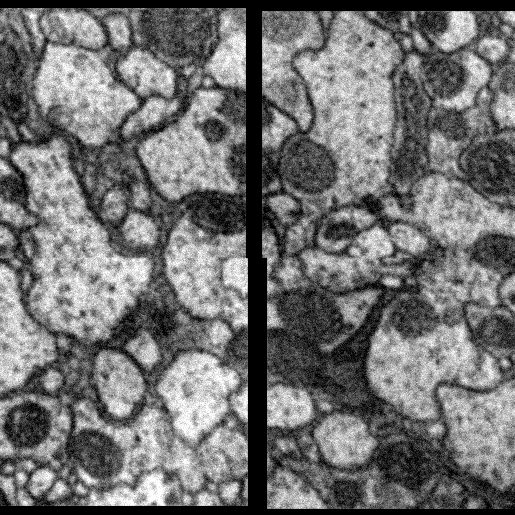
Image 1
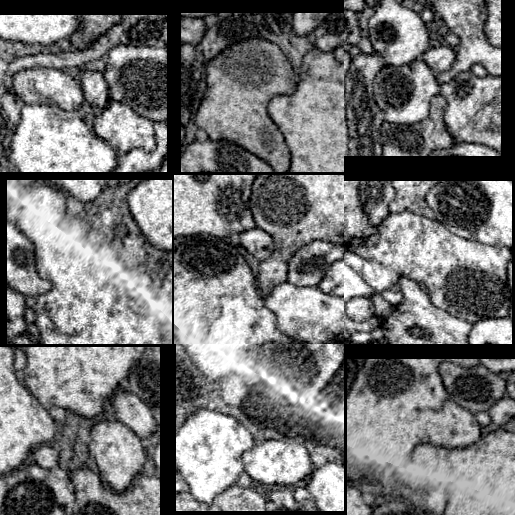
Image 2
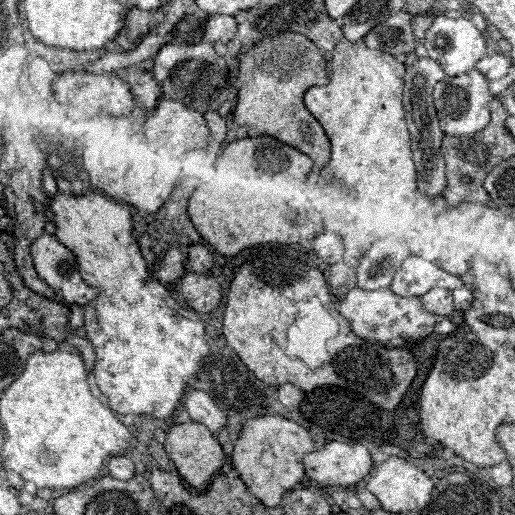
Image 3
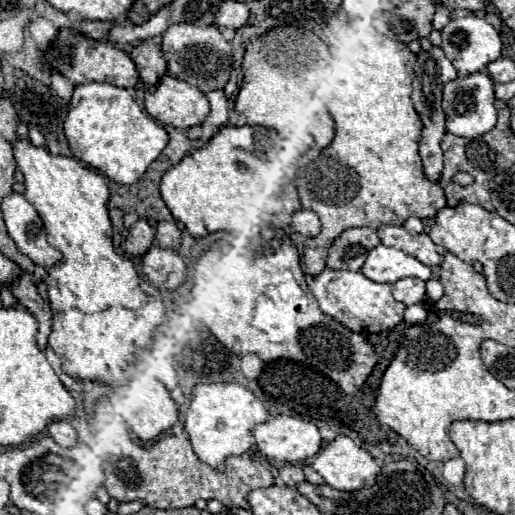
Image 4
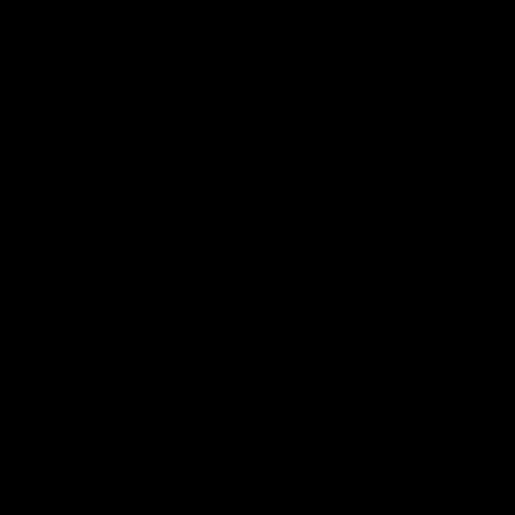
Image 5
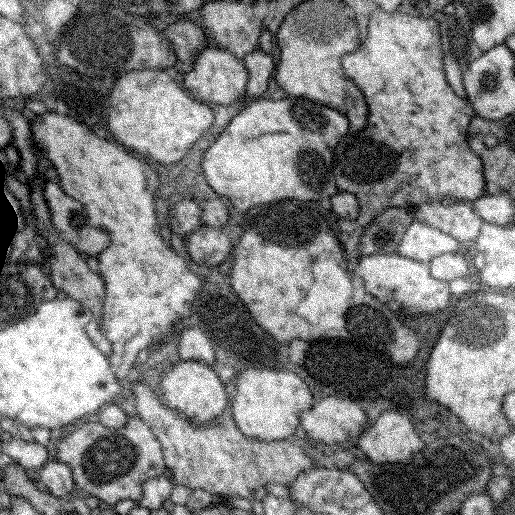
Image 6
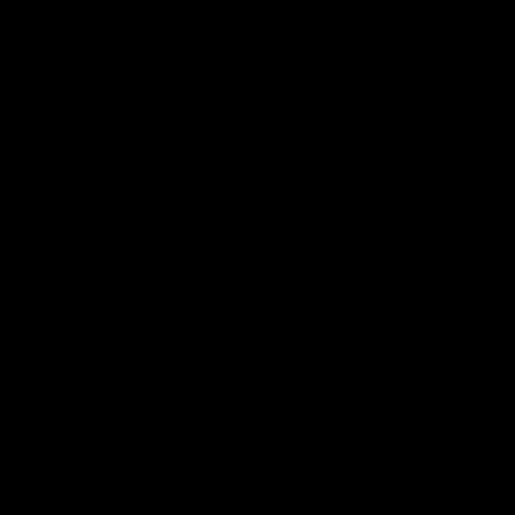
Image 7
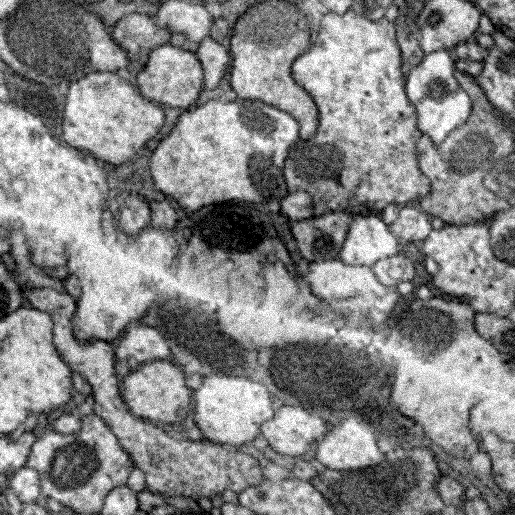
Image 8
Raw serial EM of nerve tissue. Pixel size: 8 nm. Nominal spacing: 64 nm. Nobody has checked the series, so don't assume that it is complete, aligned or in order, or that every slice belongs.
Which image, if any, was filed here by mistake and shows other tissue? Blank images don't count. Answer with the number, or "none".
none

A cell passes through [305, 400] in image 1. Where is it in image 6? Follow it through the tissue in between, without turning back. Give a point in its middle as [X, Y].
[331, 421]

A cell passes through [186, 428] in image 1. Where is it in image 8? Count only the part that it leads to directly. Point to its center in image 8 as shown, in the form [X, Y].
[229, 410]

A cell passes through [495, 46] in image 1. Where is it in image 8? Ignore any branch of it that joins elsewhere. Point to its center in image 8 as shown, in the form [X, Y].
[469, 50]

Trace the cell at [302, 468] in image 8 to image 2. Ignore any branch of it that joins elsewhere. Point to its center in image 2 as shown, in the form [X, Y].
[283, 498]

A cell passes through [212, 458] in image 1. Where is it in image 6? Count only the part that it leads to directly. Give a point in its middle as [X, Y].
[224, 461]

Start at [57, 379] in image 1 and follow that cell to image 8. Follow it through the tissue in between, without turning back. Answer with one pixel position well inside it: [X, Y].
[68, 425]

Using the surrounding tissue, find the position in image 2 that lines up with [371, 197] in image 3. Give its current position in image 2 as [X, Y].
[322, 195]

